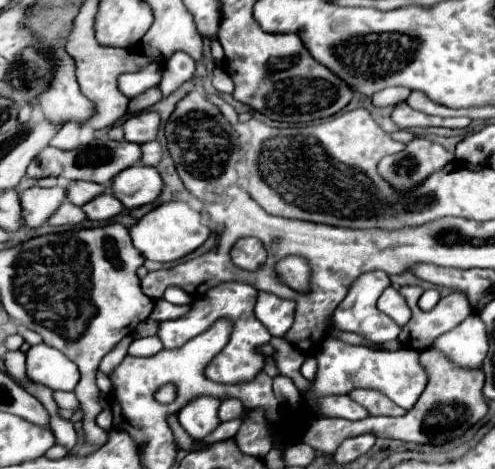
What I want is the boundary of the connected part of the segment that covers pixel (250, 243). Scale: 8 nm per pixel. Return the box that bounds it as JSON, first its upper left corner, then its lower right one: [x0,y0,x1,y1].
[232,237,266,271]

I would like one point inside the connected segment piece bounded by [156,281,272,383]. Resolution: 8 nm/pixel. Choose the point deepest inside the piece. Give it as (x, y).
(240, 361)

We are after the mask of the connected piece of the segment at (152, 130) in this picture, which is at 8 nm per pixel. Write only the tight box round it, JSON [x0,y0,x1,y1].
[122,111,160,143]

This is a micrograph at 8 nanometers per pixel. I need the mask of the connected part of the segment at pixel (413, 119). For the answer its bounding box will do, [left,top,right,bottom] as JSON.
[392,103,472,129]

